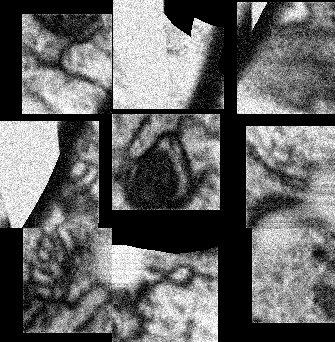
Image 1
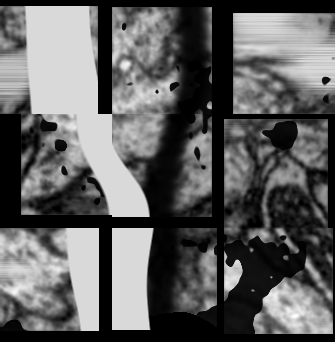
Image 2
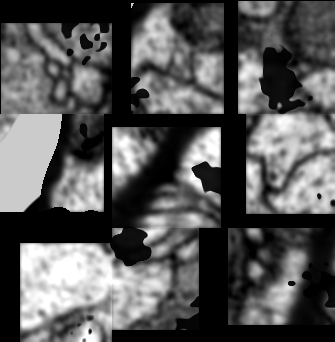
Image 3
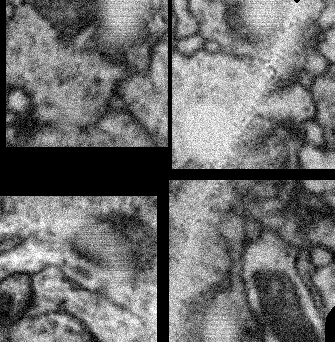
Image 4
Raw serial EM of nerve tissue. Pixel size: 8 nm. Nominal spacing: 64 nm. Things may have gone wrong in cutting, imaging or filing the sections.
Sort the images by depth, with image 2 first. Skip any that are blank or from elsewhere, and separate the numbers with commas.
2, 4, 1, 3

